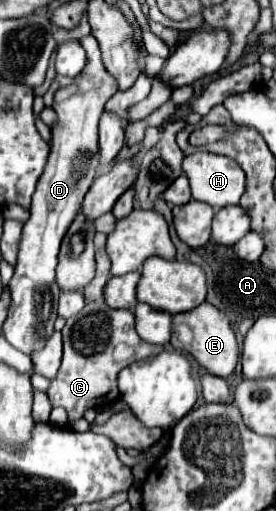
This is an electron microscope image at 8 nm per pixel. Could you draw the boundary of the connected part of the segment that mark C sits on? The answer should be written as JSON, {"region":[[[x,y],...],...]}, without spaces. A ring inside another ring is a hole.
{"region":[[[89,302],[85,308],[67,318],[63,328],[63,362],[51,380],[47,396],[51,406],[63,406],[69,420],[81,418],[87,408],[103,408],[119,398],[119,388],[115,388],[117,374],[131,362],[143,360],[147,356],[159,354],[163,346],[147,344],[139,338],[135,330],[135,316],[131,310],[113,310],[105,302]],[[121,344],[121,356],[115,356],[115,348]]]}

